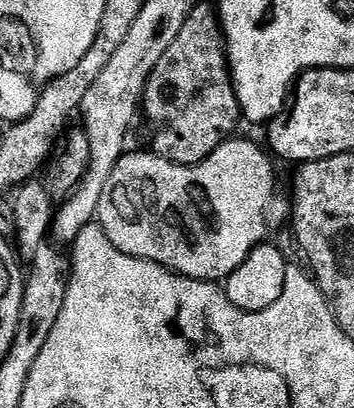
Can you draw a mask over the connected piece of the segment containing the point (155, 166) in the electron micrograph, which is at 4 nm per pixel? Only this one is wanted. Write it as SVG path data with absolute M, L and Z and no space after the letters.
M230 139L223 142L208 159L200 161L197 165L176 165L167 159L158 157L152 151L146 151L146 153L132 153L132 151L129 151L122 155L119 163L115 163L115 169L111 171L111 179L105 181L103 195L99 199L99 207L97 208L96 220L107 235L107 239L111 239L111 243L115 243L115 247L119 247L119 251L144 261L154 261L156 265L163 265L166 269L181 274L182 277L190 277L196 281L224 282L247 259L252 249L269 237L269 228L272 225L279 224L284 217L286 220L287 217L286 198L284 201L281 198L280 191L277 190L277 173L273 170L274 158L264 148L261 150L253 141L237 140Z

